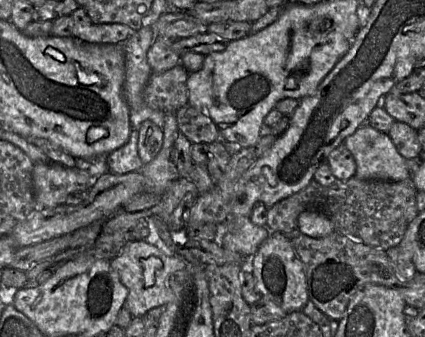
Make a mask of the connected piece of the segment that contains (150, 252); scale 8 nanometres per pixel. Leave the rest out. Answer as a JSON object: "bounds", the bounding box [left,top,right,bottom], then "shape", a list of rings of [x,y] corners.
{"bounds":[110,240,186,317],"shape":[[[146,240],[128,243],[110,263],[128,289],[125,305],[133,317],[143,317],[152,308],[166,306],[186,279],[186,260],[169,255]]]}

